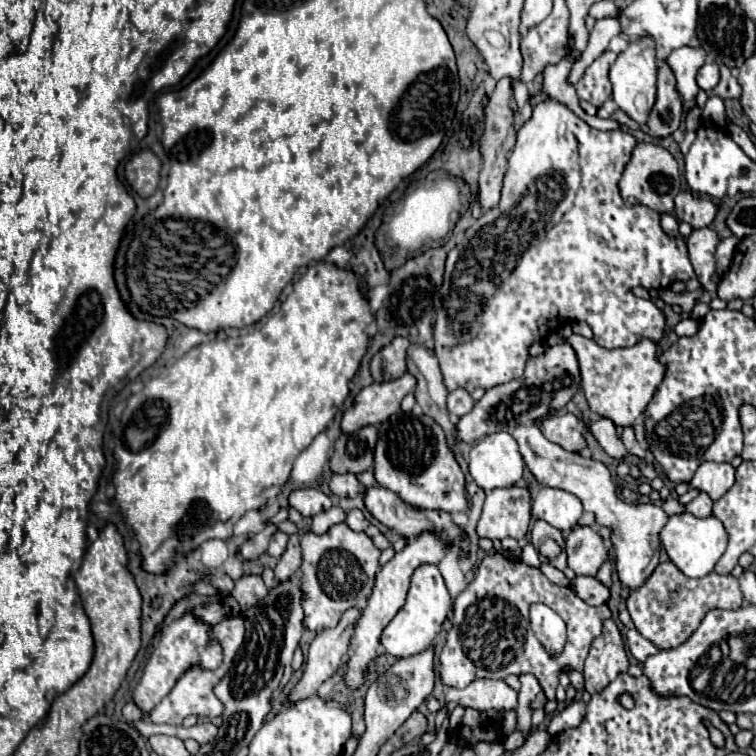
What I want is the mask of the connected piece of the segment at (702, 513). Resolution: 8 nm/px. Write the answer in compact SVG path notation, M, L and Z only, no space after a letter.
M701 492L693 502L689 502L685 508L687 508L687 512L691 512L695 518L707 518L707 516L711 516L711 506L713 506L713 500L705 494L705 492Z

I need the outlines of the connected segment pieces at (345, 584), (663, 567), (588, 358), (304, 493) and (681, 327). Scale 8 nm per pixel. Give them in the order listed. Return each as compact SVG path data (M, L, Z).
M347 524L333 526L327 534L315 536L307 532L301 536L303 548L303 570L301 570L301 586L303 586L303 610L305 610L305 628L309 630L325 630L339 622L341 614L367 600L367 596L359 596L361 592L369 592L375 582L375 574L379 570L379 550L373 546L371 538L365 532L353 532Z
M673 562L659 564L655 572L645 580L643 586L631 590L627 598L627 610L635 628L647 640L655 642L659 650L675 648L683 644L701 624L705 614L715 608L723 610L739 610L743 604L743 594L739 590L739 580L735 576L721 576L711 572L701 580L687 578Z
M571 334L569 338L555 336L553 342L569 342L573 346L581 368L581 388L585 390L591 410L611 418L617 426L633 424L635 418L645 412L657 386L665 378L667 368L659 360L659 346L649 338L639 340L631 348L617 348L617 350L601 348L593 340L587 340L577 334Z
M297 488L289 494L289 504L295 508L299 514L311 518L323 510L331 508L331 500L327 494L323 494L317 488Z
M681 320L677 326L675 326L675 332L677 336L695 336L699 330L699 322L697 320Z

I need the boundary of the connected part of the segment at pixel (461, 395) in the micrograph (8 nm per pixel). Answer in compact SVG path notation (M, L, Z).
M457 388L457 390L449 392L449 396L447 396L447 410L449 410L451 414L455 414L455 416L467 414L473 404L475 404L475 400L473 400L471 394L469 394L467 390L463 390L463 388Z

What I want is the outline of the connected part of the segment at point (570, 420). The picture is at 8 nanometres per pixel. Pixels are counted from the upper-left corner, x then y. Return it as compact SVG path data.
M563 412L563 414L547 414L541 422L541 430L547 440L559 444L565 450L581 452L587 444L583 438L581 422L575 414Z

